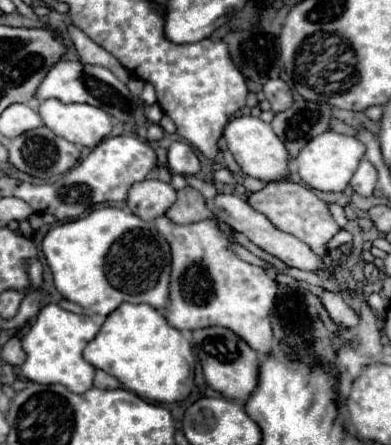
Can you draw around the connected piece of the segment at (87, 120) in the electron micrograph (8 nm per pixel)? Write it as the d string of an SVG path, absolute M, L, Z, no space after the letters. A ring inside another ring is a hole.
M55 98L41 102L39 116L57 136L87 148L95 148L113 128L111 116L101 108L89 104L63 104Z

